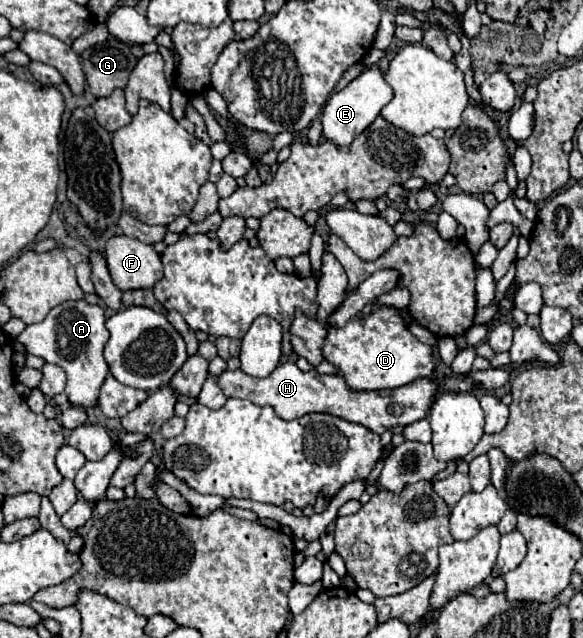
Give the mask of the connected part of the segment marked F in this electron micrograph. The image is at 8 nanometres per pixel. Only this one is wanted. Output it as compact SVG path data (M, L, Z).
M113 236L105 246L105 260L119 290L151 288L161 280L163 264L153 246L129 236Z

